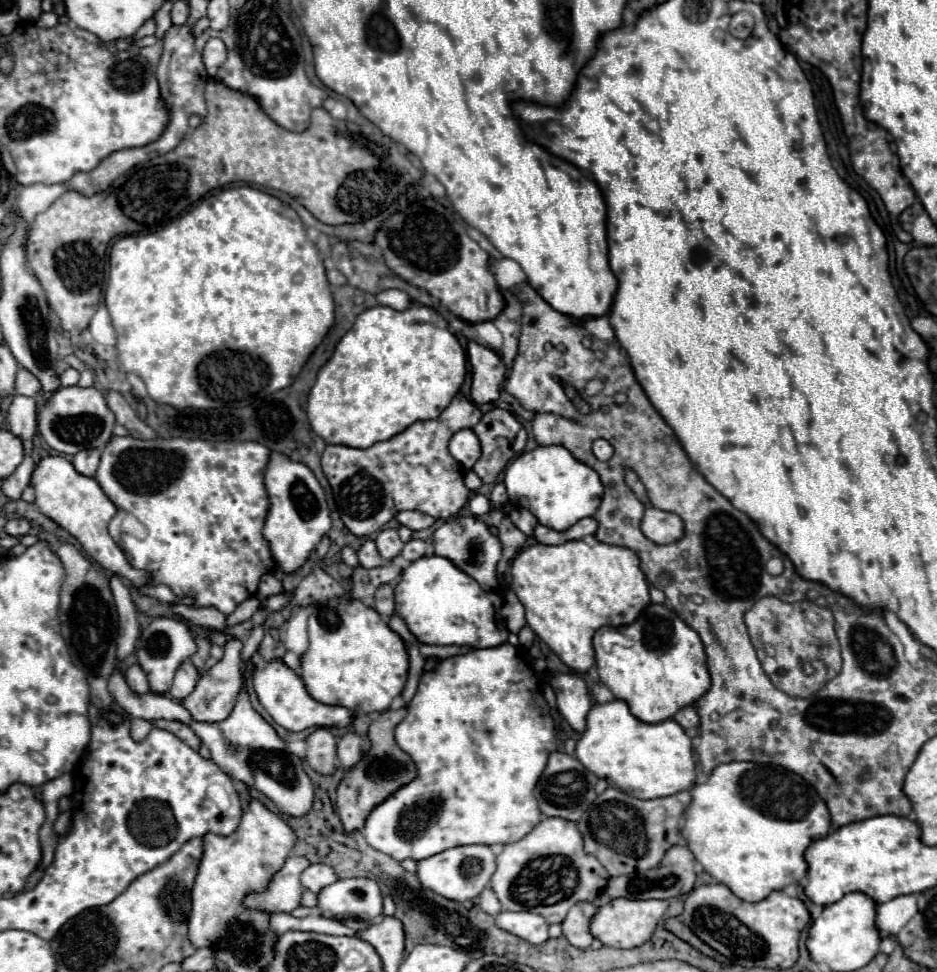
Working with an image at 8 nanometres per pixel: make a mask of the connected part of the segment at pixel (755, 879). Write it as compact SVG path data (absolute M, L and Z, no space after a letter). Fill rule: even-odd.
M749 761L719 765L707 783L699 783L691 789L691 797L693 801L685 811L685 827L681 833L687 837L689 849L703 869L743 901L761 901L771 891L781 891L787 885L801 881L807 875L805 849L813 841L827 837L831 829L829 809L815 787L801 775L777 765Z

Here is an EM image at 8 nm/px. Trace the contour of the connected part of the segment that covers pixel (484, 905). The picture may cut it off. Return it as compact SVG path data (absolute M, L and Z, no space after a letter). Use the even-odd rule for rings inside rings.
M485 889L481 895L481 909L487 913L487 915L499 915L501 911L503 911L503 907L501 907L501 903L497 901L497 897L495 897L495 893L491 891L491 889Z

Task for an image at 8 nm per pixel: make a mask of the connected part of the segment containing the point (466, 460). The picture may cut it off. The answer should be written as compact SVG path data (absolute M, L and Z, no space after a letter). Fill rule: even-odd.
M461 429L451 437L449 453L465 469L471 469L475 465L477 457L481 457L481 445L477 445L477 437L471 429Z

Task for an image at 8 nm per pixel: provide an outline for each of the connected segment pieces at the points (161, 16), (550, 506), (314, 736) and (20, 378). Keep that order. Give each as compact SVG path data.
M167 1L167 3L157 11L157 15L155 15L155 19L157 19L157 33L155 33L155 37L157 37L157 39L161 39L161 37L169 31L169 27L173 25L173 23L171 23L171 7L173 7L173 3Z
M539 445L533 451L521 453L505 469L505 485L507 485L509 501L515 507L529 509L539 519L541 525L545 525L549 529L555 529L555 531L565 531L571 525L575 525L579 519L593 517L597 507L601 505L601 499L603 499L603 483L601 483L599 475L589 465L577 461L569 453L569 449L563 447L563 445Z
M315 729L307 737L307 763L321 775L335 773L335 737L329 729Z
M19 369L17 371L17 379L15 379L15 393L17 395L27 395L27 397L33 397L33 395L37 395L41 391L41 383L39 383L39 379L33 375L33 373L29 373L27 369Z

